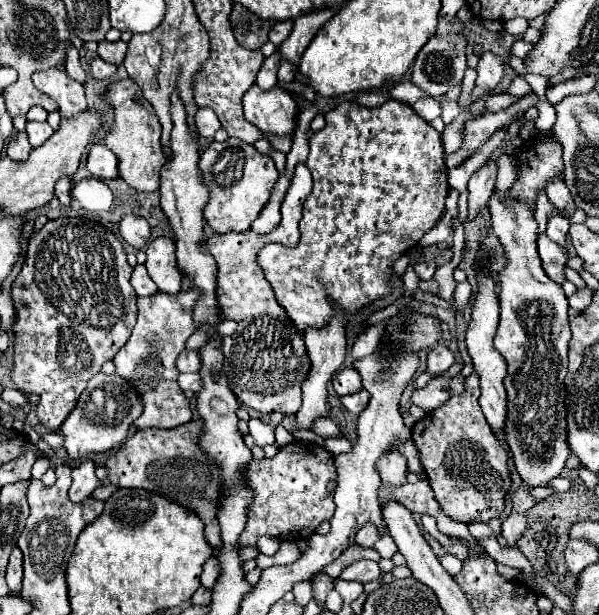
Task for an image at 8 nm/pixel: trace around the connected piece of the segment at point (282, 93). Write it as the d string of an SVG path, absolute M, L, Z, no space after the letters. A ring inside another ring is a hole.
M254 84L244 94L244 114L246 120L262 132L290 136L296 128L294 118L298 114L298 106L286 88L274 86L270 90L262 90Z

